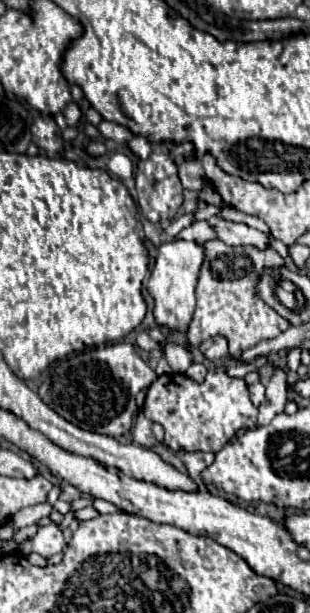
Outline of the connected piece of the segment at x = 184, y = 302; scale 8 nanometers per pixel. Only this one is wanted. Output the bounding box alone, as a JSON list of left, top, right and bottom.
[148,240,204,332]

